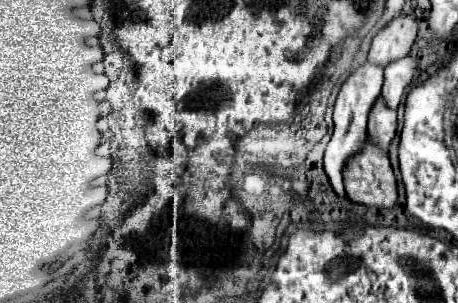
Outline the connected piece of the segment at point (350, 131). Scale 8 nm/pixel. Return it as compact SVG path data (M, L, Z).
M364 60L342 84L340 94L336 98L334 106L334 132L330 138L330 144L324 154L324 170L332 182L332 188L338 196L346 196L344 184L342 184L342 168L346 166L346 158L350 158L354 152L360 150L360 146L366 140L366 122L368 122L368 112L374 104L374 100L380 96L382 90L382 74L384 68L378 64L372 64L370 60Z

